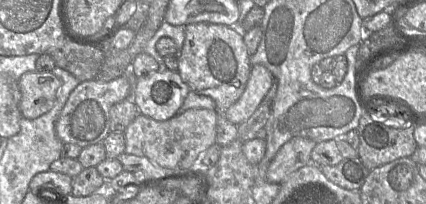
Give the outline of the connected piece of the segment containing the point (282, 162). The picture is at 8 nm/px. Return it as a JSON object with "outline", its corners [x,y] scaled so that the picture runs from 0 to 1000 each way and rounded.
{"outline":[[[688,676],[664,706],[627,824],[624,887],[660,902],[688,843],[723,809],[739,706],[721,676]]]}

